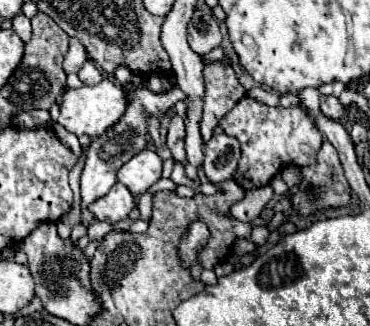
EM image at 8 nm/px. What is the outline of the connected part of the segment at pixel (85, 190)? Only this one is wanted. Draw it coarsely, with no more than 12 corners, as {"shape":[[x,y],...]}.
{"shape":[[126,83],[126,111],[92,139],[82,171],[86,205],[106,195],[116,171],[148,147],[148,117],[174,107],[174,93]]}

